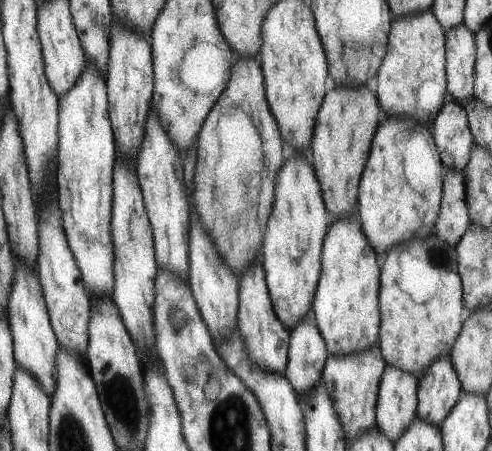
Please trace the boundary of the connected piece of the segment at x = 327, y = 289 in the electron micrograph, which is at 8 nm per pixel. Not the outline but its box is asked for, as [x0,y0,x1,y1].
[310,215,380,355]

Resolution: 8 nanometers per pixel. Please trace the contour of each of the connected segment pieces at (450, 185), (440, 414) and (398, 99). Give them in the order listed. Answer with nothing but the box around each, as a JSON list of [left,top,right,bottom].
[[434,169,470,247],[416,352,463,426],[372,8,447,125]]

